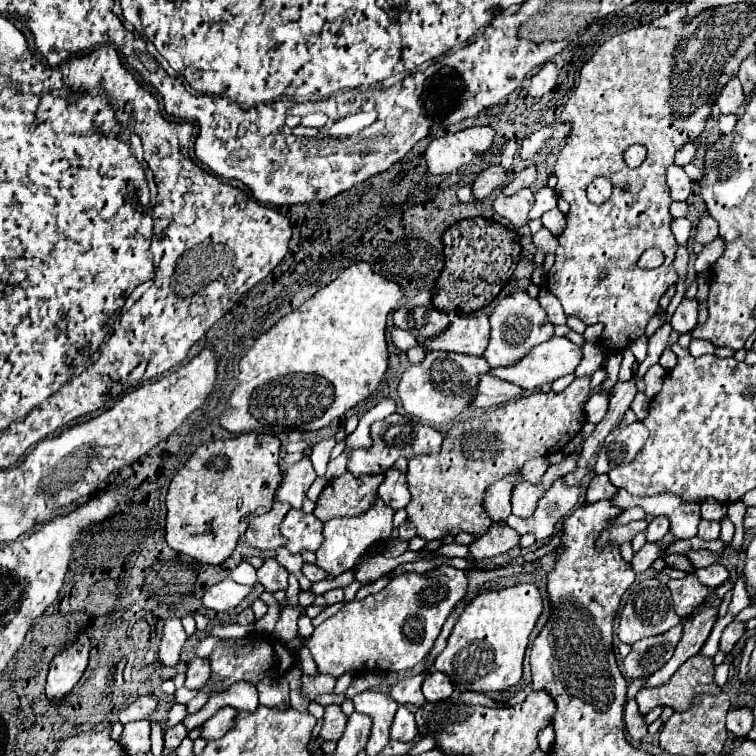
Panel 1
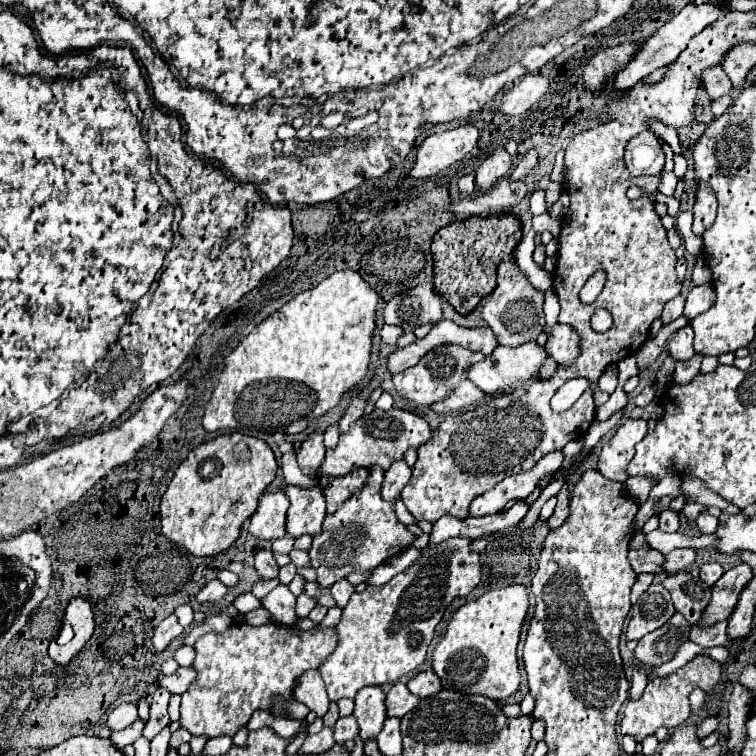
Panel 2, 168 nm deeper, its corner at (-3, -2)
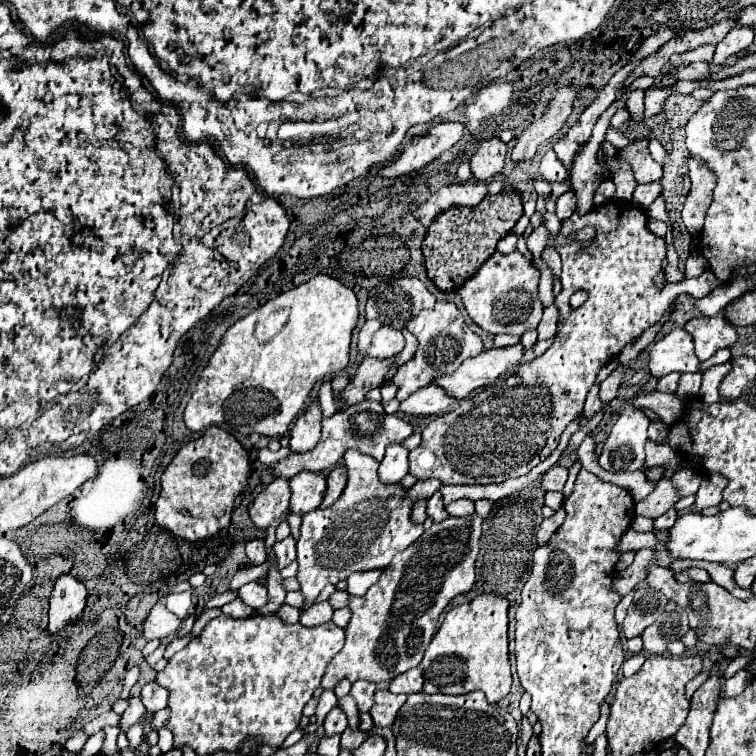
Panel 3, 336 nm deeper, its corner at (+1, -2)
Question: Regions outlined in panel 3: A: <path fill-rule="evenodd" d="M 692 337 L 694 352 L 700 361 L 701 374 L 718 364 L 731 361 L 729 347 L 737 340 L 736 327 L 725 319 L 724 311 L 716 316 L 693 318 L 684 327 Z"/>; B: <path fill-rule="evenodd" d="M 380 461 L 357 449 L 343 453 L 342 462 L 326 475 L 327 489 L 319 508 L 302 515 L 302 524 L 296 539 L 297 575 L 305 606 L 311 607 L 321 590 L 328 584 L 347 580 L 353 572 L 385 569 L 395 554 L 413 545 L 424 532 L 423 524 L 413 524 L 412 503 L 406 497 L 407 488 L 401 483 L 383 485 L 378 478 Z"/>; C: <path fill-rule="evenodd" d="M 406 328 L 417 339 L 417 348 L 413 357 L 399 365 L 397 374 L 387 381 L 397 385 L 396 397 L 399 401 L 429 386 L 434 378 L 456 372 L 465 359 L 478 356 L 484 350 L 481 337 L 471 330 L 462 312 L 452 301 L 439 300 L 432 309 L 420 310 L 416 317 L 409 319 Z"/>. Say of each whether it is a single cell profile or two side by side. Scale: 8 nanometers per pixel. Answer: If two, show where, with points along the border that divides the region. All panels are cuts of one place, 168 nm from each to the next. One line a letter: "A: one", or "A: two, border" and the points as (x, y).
A: two, border (728, 348), (720, 347), (708, 358), (700, 361)
B: two, border (342, 461), (346, 470), (344, 487), (330, 505), (323, 508), (319, 507)
C: one

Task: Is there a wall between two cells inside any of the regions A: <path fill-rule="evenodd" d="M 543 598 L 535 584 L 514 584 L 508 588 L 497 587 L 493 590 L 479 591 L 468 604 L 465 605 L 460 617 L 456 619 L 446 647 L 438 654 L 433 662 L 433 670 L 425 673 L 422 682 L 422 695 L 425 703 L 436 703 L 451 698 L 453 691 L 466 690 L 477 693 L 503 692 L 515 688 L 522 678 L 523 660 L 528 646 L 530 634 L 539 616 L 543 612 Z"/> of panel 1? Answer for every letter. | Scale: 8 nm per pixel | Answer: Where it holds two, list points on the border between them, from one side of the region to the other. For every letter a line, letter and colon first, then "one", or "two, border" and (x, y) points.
A: two, border (433, 670), (444, 672), (449, 677), (454, 689)

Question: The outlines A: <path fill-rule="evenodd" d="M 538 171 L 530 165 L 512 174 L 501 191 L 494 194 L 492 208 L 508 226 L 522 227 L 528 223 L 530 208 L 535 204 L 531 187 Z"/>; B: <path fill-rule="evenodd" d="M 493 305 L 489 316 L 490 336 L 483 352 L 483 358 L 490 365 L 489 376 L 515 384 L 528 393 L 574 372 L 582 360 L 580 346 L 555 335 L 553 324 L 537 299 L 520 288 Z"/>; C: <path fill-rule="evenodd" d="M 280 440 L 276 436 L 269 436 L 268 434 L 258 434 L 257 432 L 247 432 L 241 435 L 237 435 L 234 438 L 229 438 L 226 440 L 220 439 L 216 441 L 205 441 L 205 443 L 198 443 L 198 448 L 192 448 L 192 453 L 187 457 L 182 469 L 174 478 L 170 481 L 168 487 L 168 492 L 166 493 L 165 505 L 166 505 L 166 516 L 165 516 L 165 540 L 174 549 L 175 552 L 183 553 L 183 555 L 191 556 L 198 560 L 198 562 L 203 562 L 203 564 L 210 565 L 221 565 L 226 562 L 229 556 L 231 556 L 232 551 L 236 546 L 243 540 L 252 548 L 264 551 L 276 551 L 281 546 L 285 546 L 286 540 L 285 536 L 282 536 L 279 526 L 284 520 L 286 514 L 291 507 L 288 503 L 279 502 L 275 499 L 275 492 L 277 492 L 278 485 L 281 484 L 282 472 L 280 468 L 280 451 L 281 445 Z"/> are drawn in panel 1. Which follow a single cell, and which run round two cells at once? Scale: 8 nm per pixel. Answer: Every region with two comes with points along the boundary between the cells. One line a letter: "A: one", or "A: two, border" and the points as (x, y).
A: two, border (530, 187), (523, 187), (512, 195), (506, 195), (500, 191)
B: two, border (554, 334), (549, 339), (533, 346), (515, 363), (490, 367)
C: two, border (274, 498), (267, 511), (253, 515), (248, 520), (247, 527), (242, 534), (243, 539)

